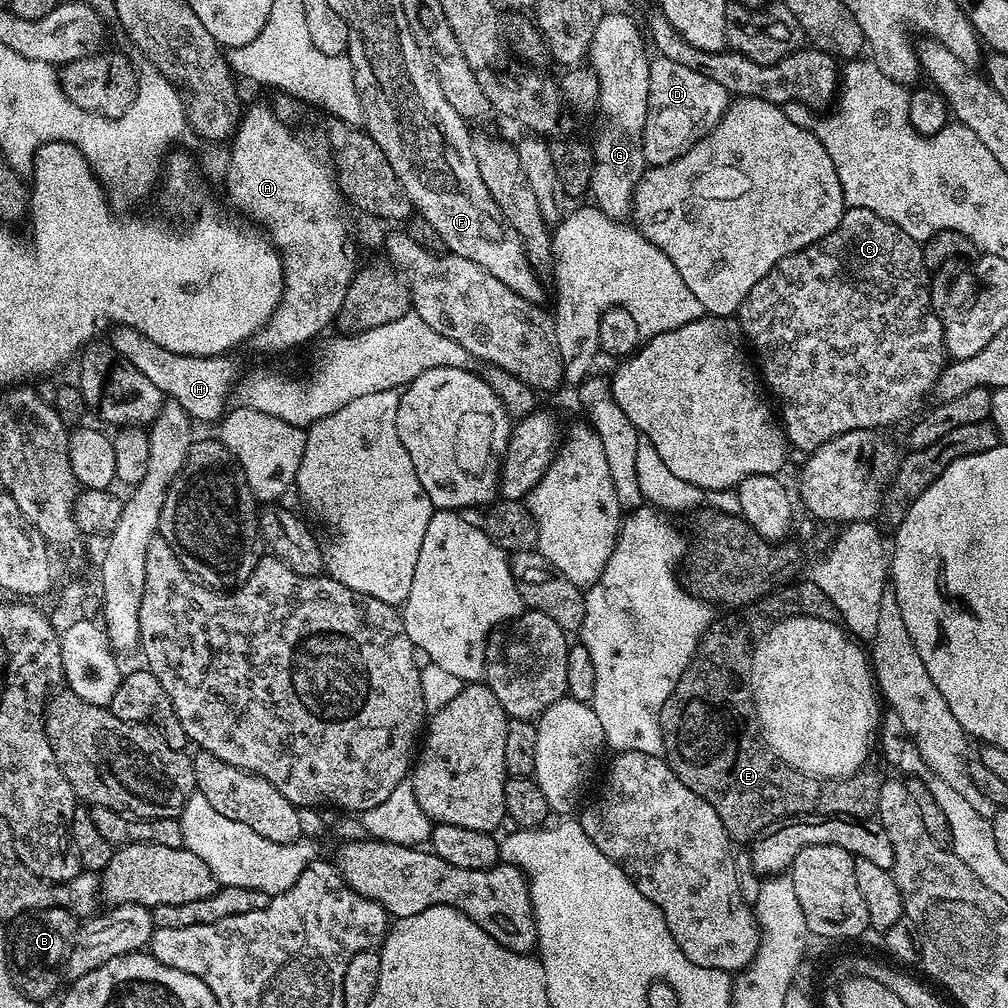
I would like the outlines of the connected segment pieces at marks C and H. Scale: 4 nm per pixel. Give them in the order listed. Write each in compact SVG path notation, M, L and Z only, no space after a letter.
M845 207L842 222L838 222L838 226L834 226L834 230L826 234L826 238L782 258L782 262L778 262L778 266L774 266L774 270L770 270L770 274L766 274L766 278L762 278L762 282L758 282L754 290L750 290L750 294L746 294L738 313L739 320L741 328L739 331L742 336L744 331L743 339L745 341L748 339L760 355L759 375L767 391L769 393L772 391L776 395L778 420L784 429L785 436L788 437L788 443L795 451L797 448L801 454L814 451L818 446L833 440L838 434L863 428L884 430L887 429L887 424L896 424L899 420L906 419L927 396L930 396L949 359L944 345L942 321L932 309L930 270L924 265L924 249L921 241L910 238L910 234L894 226L894 222L886 222L886 218L878 218L874 210Z
M116 326L111 329L110 342L126 362L131 362L135 368L142 370L154 386L171 403L182 406L186 414L193 421L215 420L219 421L225 415L230 404L233 388L238 383L238 371L231 355L222 356L195 356L186 352L174 354L166 350L166 346L158 346L158 342L150 342L146 334L133 328Z

